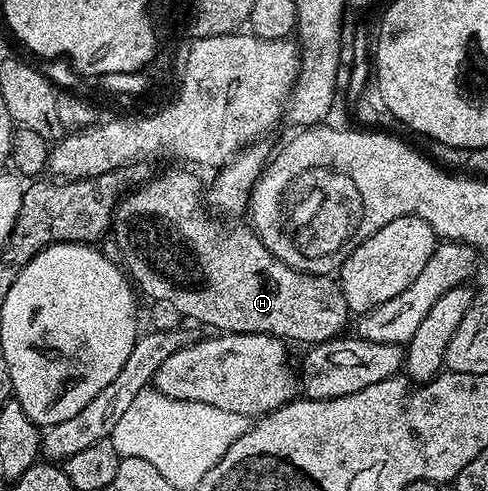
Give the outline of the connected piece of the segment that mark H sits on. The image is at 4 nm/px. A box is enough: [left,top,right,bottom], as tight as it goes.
[113,172,353,346]

